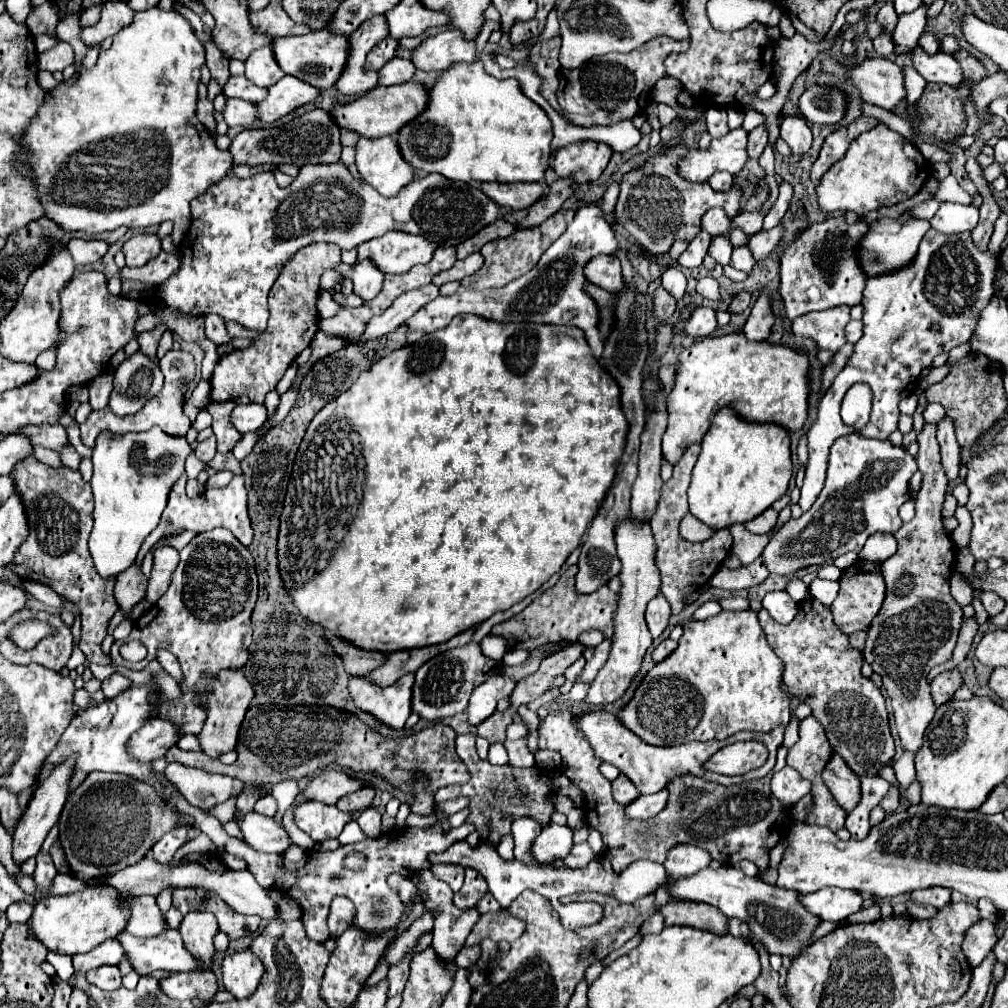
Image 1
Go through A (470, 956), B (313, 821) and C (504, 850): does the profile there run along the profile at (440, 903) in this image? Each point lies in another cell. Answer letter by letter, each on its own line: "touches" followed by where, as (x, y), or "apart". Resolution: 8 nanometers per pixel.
A: touches (457, 952)
B: apart
C: apart

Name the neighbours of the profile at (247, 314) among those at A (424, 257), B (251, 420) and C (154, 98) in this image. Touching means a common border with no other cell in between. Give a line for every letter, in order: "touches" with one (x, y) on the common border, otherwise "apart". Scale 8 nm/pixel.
A: touches (401, 231)
B: apart
C: touches (190, 207)

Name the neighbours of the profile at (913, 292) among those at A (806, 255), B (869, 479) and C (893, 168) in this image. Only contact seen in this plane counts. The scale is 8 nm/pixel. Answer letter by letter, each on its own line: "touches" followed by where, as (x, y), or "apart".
A: touches (863, 290)
B: touches (826, 469)
C: apart

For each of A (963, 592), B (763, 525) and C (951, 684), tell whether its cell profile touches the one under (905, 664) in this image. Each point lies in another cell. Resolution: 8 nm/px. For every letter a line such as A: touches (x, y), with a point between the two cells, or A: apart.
A: touches (951, 592)
B: apart
C: touches (931, 696)

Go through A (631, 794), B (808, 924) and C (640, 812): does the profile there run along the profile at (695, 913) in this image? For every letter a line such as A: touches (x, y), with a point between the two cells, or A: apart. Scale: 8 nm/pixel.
A: apart
B: touches (701, 901)
C: apart

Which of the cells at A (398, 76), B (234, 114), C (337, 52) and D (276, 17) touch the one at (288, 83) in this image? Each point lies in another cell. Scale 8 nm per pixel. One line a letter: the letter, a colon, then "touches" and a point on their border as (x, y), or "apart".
A: apart
B: touches (257, 112)
C: touches (303, 81)
D: apart

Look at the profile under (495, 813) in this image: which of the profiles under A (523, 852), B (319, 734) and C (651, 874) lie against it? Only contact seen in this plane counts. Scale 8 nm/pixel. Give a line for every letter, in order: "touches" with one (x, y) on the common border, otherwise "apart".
A: touches (525, 816)
B: touches (463, 763)
C: touches (489, 843)

